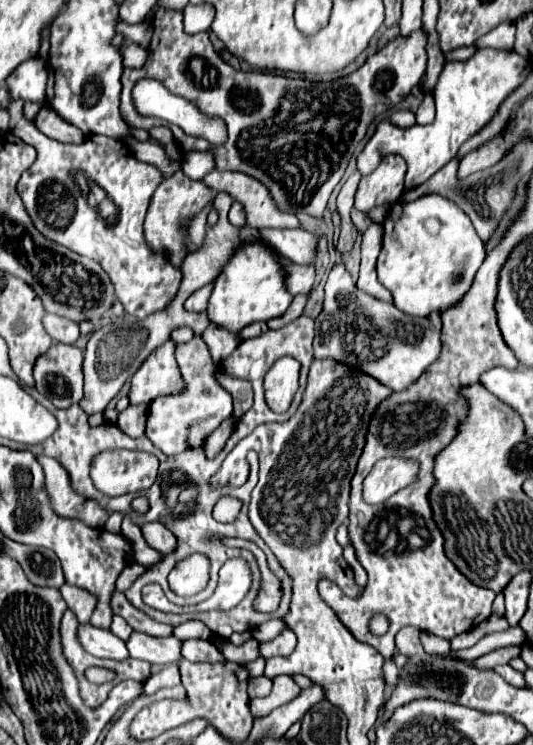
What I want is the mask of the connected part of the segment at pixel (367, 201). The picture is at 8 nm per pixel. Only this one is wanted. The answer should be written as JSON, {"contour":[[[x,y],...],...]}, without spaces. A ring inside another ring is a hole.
{"contour":[[[387,155],[371,175],[361,179],[355,195],[355,207],[359,211],[371,211],[373,207],[397,201],[405,191],[405,169],[407,165],[399,155]]]}

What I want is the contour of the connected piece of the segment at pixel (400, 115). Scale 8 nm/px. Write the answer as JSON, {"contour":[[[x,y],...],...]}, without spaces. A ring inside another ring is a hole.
{"contour":[[[393,111],[391,117],[393,115],[395,115],[395,121],[391,121],[391,123],[395,123],[397,127],[413,127],[415,125],[415,113],[411,113],[411,111]]]}

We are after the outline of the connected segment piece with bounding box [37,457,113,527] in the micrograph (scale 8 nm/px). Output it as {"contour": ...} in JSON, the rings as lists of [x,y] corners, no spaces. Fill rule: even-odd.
{"contour":[[[37,457],[45,471],[45,487],[53,501],[53,509],[57,515],[78,519],[91,527],[103,527],[105,521],[113,515],[113,511],[105,511],[99,503],[93,503],[75,493],[69,481],[69,473],[61,463],[51,457]]]}

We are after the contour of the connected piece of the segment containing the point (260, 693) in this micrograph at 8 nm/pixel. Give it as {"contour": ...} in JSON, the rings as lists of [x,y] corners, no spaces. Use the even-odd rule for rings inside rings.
{"contour":[[[261,675],[256,678],[251,678],[248,685],[248,695],[250,699],[266,697],[272,688],[272,680]]]}

